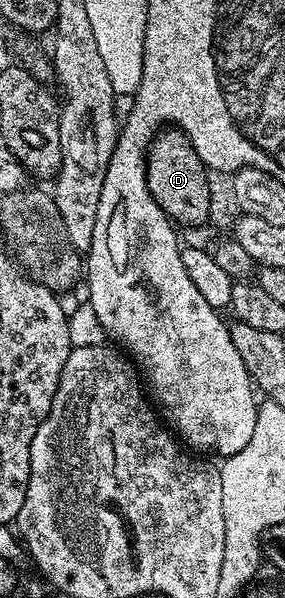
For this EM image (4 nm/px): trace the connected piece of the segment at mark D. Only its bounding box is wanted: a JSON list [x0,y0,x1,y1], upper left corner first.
[146,127,210,225]

